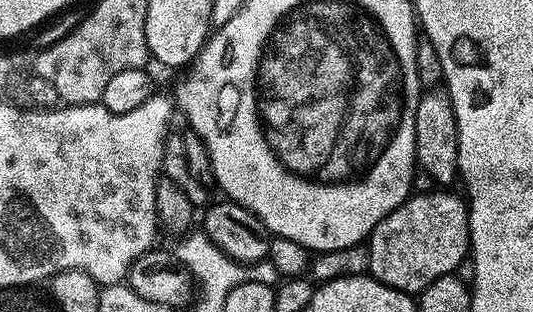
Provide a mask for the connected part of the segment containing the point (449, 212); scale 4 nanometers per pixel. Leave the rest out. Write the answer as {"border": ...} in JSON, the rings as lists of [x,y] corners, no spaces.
{"border":[[[433,191],[409,196],[398,208],[390,211],[390,215],[386,215],[386,219],[378,223],[378,227],[374,227],[371,237],[367,238],[366,248],[367,272],[373,279],[403,293],[419,295],[427,285],[434,283],[434,279],[455,274],[456,268],[469,256],[467,204],[461,198],[459,201],[452,191]]]}

